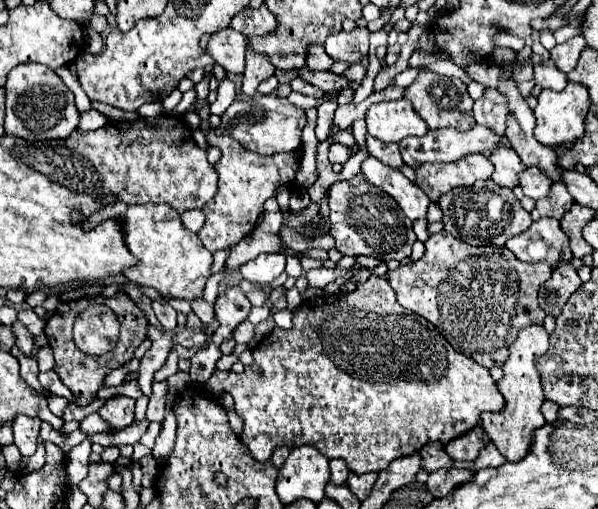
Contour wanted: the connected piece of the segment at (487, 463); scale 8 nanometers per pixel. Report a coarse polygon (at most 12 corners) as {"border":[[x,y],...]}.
{"border":[[486,445],[474,461],[472,473],[484,467],[500,467],[506,459]]}

